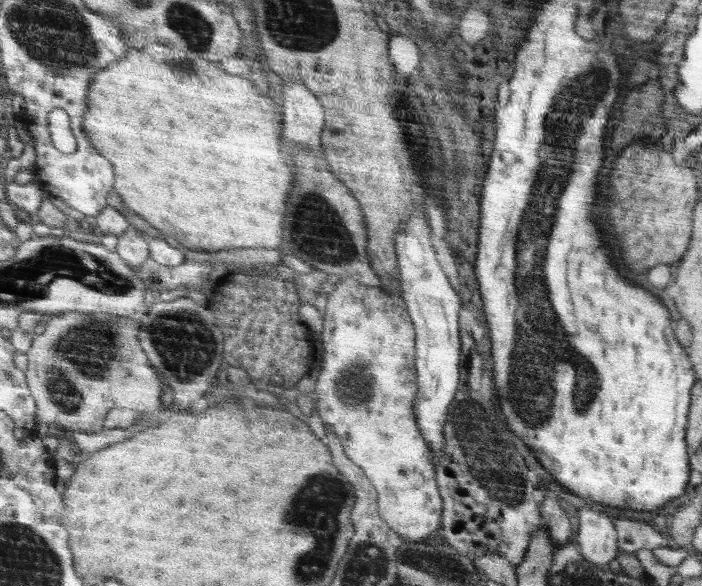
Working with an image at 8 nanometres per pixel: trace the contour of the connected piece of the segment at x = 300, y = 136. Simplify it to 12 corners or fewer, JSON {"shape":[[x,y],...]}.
{"shape":[[302,83],[282,84],[284,140],[320,152],[325,112]]}

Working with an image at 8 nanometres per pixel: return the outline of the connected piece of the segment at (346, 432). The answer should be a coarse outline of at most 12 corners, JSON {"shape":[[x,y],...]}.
{"shape":[[380,287],[328,295],[315,407],[407,542],[442,528],[412,411],[414,328]]}

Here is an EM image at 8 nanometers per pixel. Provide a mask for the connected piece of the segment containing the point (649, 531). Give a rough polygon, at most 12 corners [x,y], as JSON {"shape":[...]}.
{"shape":[[607,507],[617,549],[635,555],[674,547],[666,532]]}

